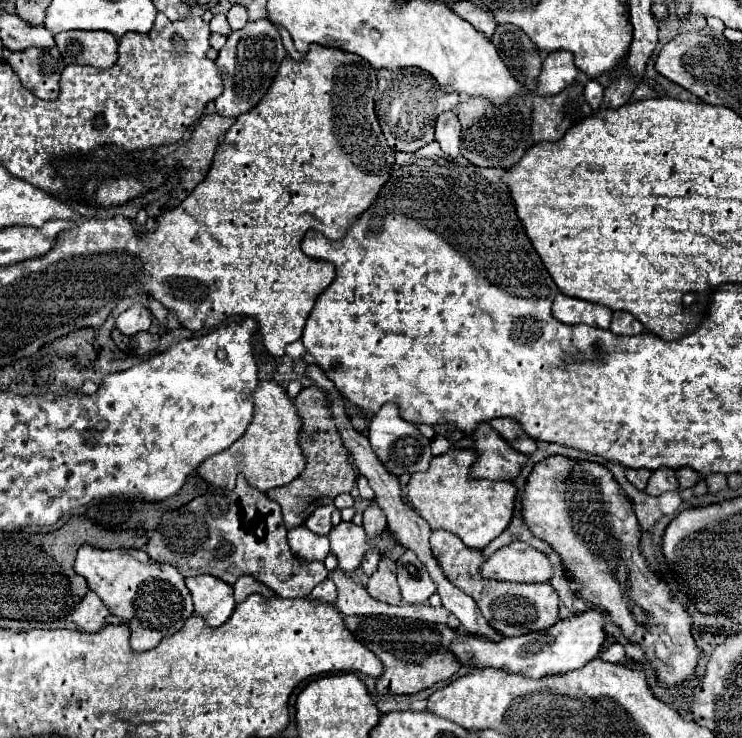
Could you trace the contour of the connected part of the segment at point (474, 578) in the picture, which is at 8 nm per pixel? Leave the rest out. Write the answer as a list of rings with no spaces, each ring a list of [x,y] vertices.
[[[434,530],[430,536],[430,548],[436,556],[438,564],[442,566],[446,578],[472,596],[482,612],[482,616],[488,620],[488,624],[500,632],[502,636],[522,636],[536,630],[546,630],[558,622],[558,594],[556,590],[546,584],[516,584],[516,582],[494,582],[478,576],[480,564],[486,560],[480,550],[470,550],[464,546],[464,542],[446,532],[446,530]]]

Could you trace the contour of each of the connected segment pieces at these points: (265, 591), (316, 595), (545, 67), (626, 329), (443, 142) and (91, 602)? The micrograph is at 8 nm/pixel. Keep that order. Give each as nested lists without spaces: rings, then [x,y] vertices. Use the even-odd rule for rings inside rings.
[[[250,576],[238,578],[238,582],[234,584],[234,598],[236,598],[236,602],[238,602],[238,604],[244,602],[250,594],[260,594],[260,596],[264,596],[264,598],[274,596],[274,592],[272,592],[270,588],[266,588],[264,584],[260,584],[258,580],[254,580],[254,578],[250,578]]]
[[[332,580],[320,582],[308,596],[308,600],[324,600],[324,602],[334,602],[336,600],[336,586]]]
[[[558,50],[550,52],[542,64],[542,72],[538,76],[538,96],[556,96],[564,88],[568,88],[578,76],[578,68],[574,66],[572,52]]]
[[[618,310],[618,312],[614,312],[614,316],[612,316],[610,330],[612,330],[614,334],[626,334],[626,336],[632,336],[632,334],[644,332],[644,326],[642,326],[638,320],[634,320],[634,316],[632,316],[630,312]]]
[[[444,112],[436,120],[436,140],[448,156],[460,154],[460,124],[454,112]]]
[[[86,592],[86,596],[74,604],[74,608],[68,612],[68,620],[74,622],[82,632],[98,632],[104,626],[104,618],[108,616],[106,606],[94,592]]]

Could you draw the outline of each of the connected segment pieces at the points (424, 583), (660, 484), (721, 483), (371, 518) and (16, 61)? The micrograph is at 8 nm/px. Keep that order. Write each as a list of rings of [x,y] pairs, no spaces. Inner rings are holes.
[[[410,550],[396,560],[396,576],[402,590],[402,600],[406,604],[422,604],[436,592],[426,568]]]
[[[670,468],[654,470],[648,480],[648,486],[644,488],[644,492],[650,496],[658,496],[662,492],[672,492],[672,490],[678,490],[678,480],[676,480],[674,470]]]
[[[710,474],[706,476],[706,484],[710,492],[718,492],[722,488],[726,488],[726,476],[724,474]]]
[[[376,504],[370,506],[370,508],[364,512],[362,528],[366,530],[366,536],[368,536],[368,538],[378,538],[378,536],[382,536],[382,532],[386,530],[384,512],[382,512]]]
[[[28,48],[14,52],[8,62],[32,94],[42,100],[54,100],[58,96],[60,72],[66,68],[62,56],[58,56],[58,48]]]

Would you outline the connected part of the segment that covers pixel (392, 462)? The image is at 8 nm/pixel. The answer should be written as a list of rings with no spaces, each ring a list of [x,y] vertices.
[[[384,404],[372,418],[368,424],[368,440],[372,444],[372,450],[376,452],[378,460],[384,464],[384,468],[394,474],[394,476],[402,476],[402,474],[414,474],[414,472],[424,472],[432,460],[432,452],[430,452],[430,440],[424,438],[418,428],[406,420],[402,420],[398,416],[398,408],[394,408],[394,404]]]

